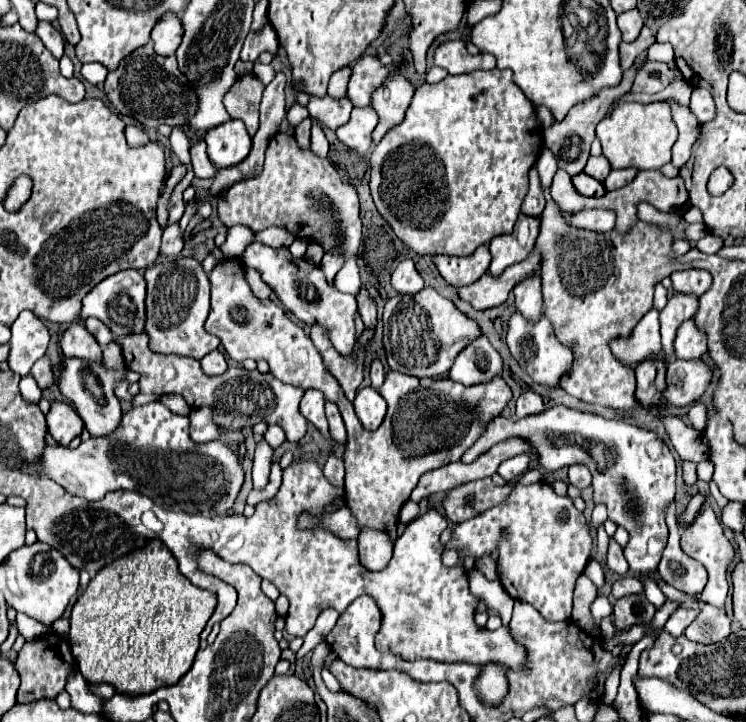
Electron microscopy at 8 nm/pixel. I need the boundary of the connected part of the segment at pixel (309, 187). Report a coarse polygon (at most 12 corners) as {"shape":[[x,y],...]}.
{"shape":[[276,134],[260,176],[216,198],[224,226],[282,226],[356,256],[358,194]]}

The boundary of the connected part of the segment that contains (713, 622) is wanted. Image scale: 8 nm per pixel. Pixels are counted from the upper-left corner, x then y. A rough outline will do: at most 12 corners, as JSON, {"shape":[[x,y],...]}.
{"shape":[[704,604],[684,636],[714,644],[730,634],[724,610]]}

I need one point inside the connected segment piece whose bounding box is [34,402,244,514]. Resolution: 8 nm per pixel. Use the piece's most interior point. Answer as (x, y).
(151, 452)

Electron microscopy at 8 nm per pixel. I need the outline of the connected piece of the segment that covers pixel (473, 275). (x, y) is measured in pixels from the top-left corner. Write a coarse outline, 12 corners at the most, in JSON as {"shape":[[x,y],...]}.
{"shape":[[488,246],[472,256],[438,254],[434,266],[456,288],[488,270]]}

